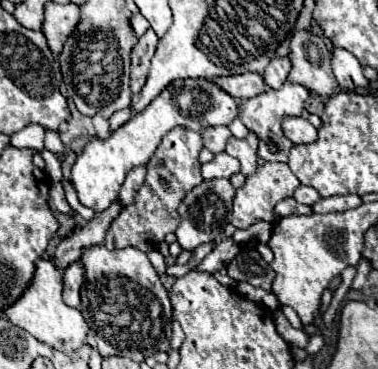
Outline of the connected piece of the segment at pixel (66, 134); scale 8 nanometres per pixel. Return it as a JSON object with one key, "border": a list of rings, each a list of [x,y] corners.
{"border":[[[72,108],[72,120],[64,122],[64,126],[60,128],[60,136],[66,144],[78,136],[94,136],[94,128],[92,128],[90,118],[80,114],[76,108]]]}

